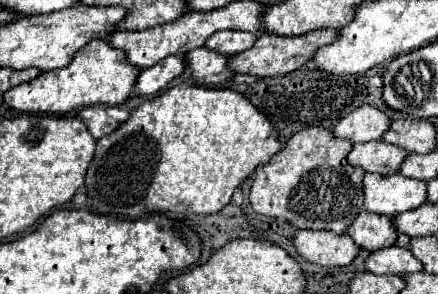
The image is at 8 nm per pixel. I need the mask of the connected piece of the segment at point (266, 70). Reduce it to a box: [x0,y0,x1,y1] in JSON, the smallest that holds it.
[230,29,338,77]

